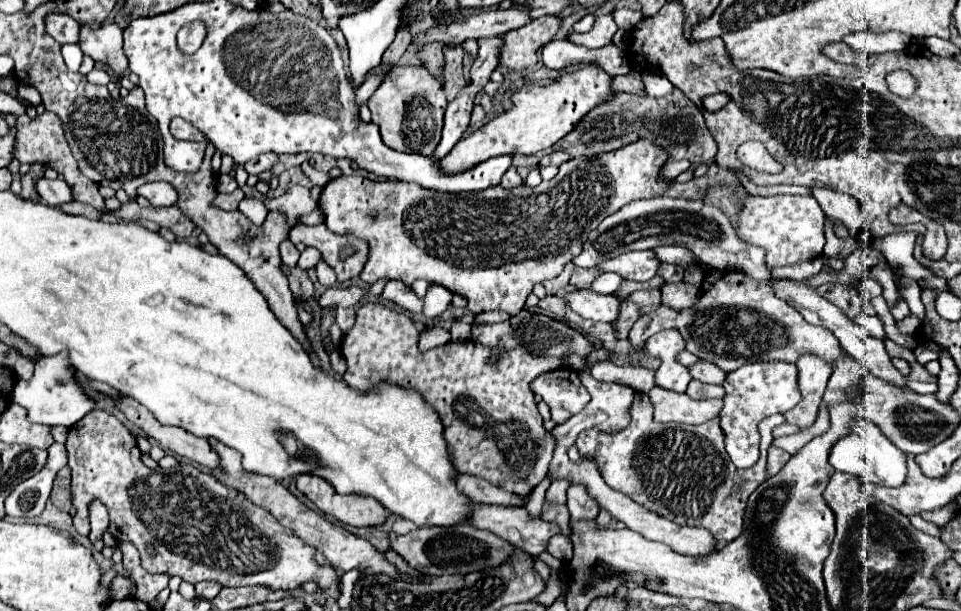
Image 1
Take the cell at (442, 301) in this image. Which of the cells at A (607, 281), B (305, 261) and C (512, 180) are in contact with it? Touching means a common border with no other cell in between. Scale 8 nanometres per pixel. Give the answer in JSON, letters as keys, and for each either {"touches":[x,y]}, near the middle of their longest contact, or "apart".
{"A":"apart","B":"apart","C":"apart"}

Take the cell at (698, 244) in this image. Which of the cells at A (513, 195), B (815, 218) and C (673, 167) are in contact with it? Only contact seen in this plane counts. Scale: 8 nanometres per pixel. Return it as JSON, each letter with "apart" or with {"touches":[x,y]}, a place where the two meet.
{"A":{"touches":[608,216]},"B":{"touches":[753,245]},"C":"apart"}

